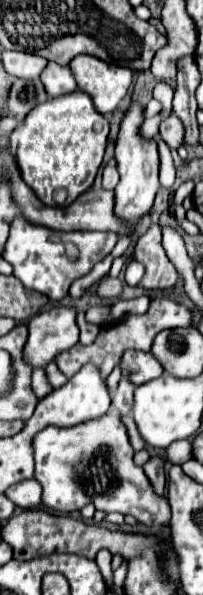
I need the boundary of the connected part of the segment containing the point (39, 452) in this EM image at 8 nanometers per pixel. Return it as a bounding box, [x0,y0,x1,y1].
[32,410,170,526]

